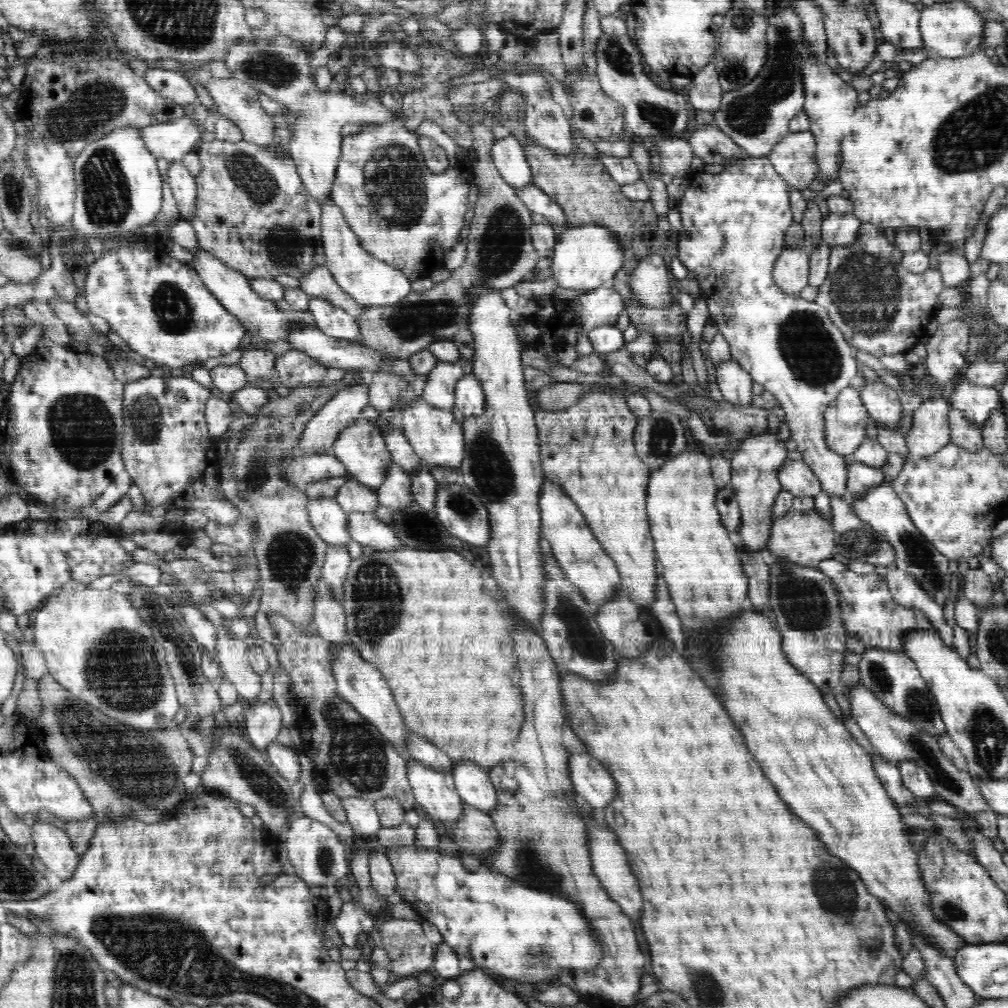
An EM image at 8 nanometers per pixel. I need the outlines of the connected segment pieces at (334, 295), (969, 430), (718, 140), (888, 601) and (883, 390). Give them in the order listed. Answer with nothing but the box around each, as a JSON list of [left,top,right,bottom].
[[297,265,365,317],[948,407,983,452],[689,124,746,167],[815,558,934,652],[858,376,902,431]]

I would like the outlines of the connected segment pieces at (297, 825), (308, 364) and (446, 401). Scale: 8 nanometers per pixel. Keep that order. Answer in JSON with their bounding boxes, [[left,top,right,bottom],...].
[[285,816,349,889],[275,349,346,388],[422,361,465,411]]

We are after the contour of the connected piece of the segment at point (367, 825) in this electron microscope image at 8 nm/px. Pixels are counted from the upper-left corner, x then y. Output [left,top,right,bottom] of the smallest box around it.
[340,798,381,838]

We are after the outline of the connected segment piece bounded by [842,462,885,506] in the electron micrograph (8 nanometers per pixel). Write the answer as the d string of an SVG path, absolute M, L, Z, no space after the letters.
M855 462L847 466L847 482L845 496L842 498L849 504L858 502L858 498L864 498L864 494L868 494L868 490L876 488L885 481L884 470L881 468L873 468L866 464Z

